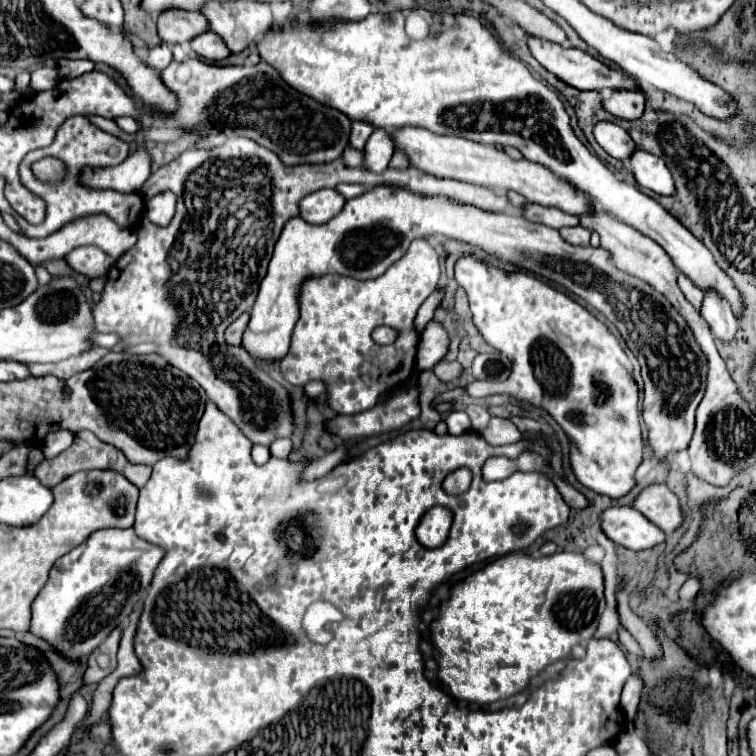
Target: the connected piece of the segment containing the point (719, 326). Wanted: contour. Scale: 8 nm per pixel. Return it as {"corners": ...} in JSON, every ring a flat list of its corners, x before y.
{"corners":[[713,291,705,293,705,301,703,301,703,307,701,307,701,317,711,327,715,339,719,339,723,343,733,341,733,337,737,333,737,319,733,317,729,303,721,295,717,295]]}

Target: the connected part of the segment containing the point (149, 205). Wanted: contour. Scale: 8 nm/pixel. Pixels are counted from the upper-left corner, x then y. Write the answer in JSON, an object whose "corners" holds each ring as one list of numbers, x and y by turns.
{"corners":[[171,191,158,194,146,203,145,217,155,225,167,225,175,215,176,203,177,197]]}

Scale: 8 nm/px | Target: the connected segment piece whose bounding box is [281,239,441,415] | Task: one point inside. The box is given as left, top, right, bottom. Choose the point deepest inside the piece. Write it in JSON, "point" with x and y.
{"point":[331,342]}

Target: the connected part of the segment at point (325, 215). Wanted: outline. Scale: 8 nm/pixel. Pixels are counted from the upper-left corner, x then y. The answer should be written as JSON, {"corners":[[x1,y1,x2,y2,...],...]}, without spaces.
{"corners":[[323,188,301,199,299,205,301,205,301,217,307,223,325,223,343,209,345,197,335,188]]}

